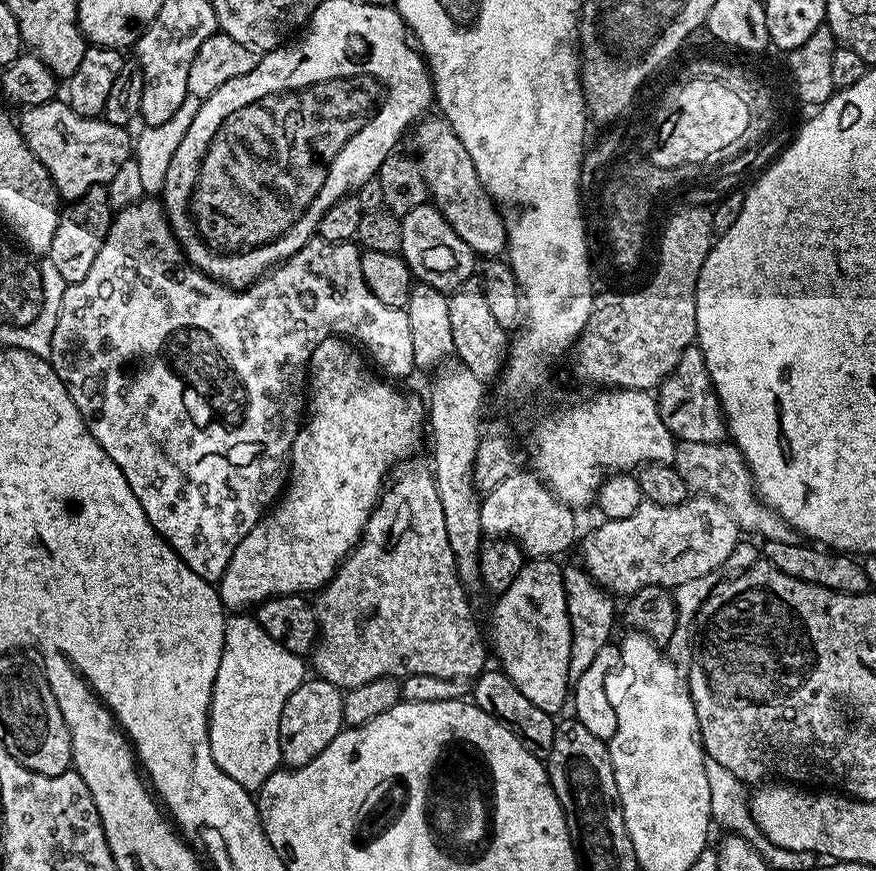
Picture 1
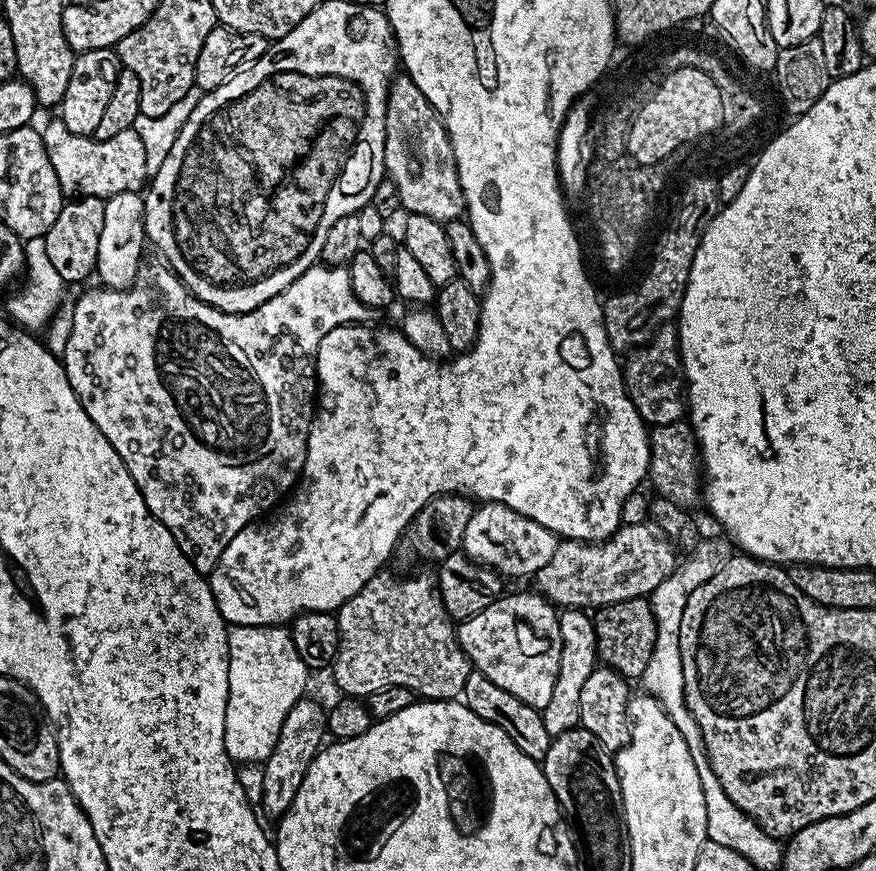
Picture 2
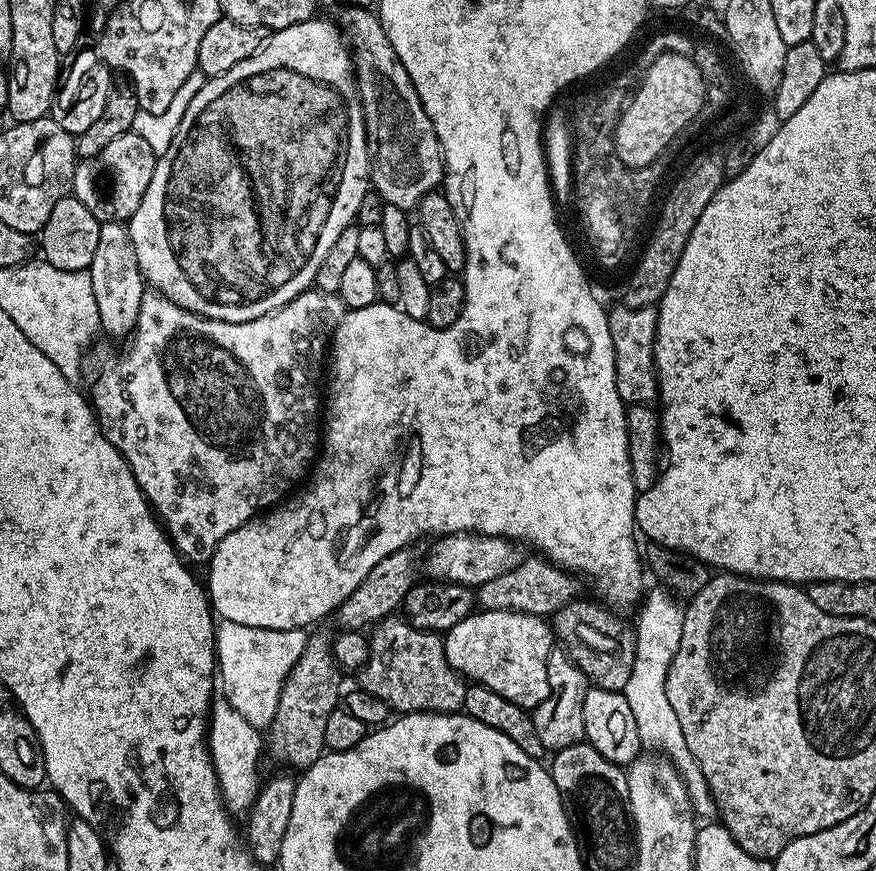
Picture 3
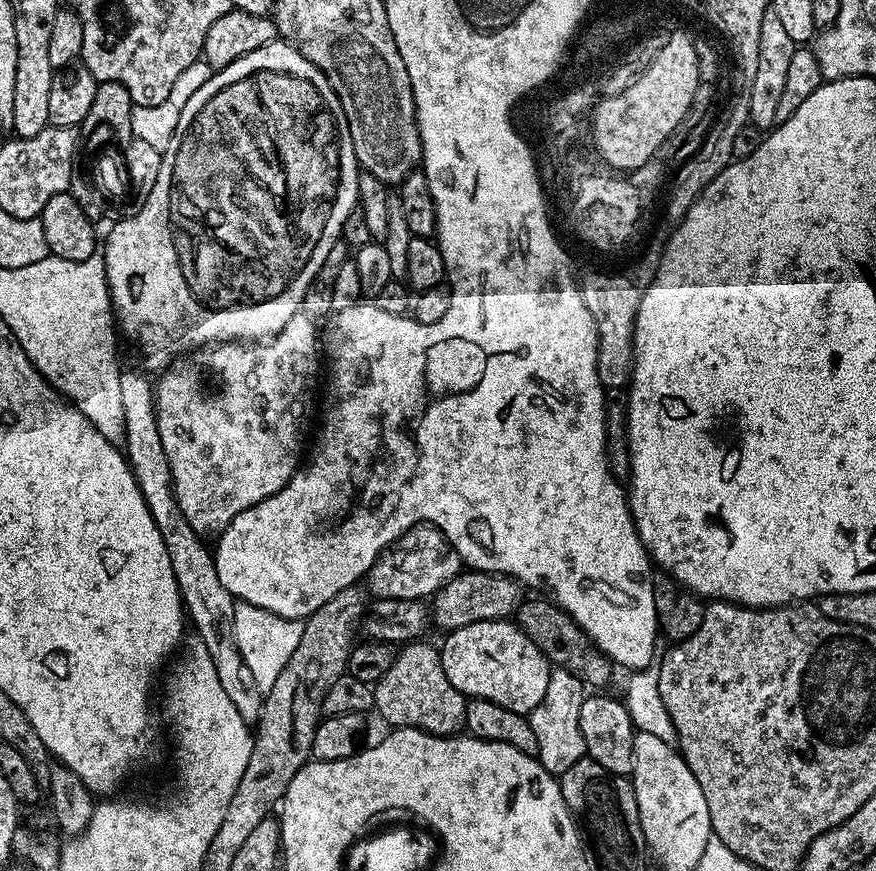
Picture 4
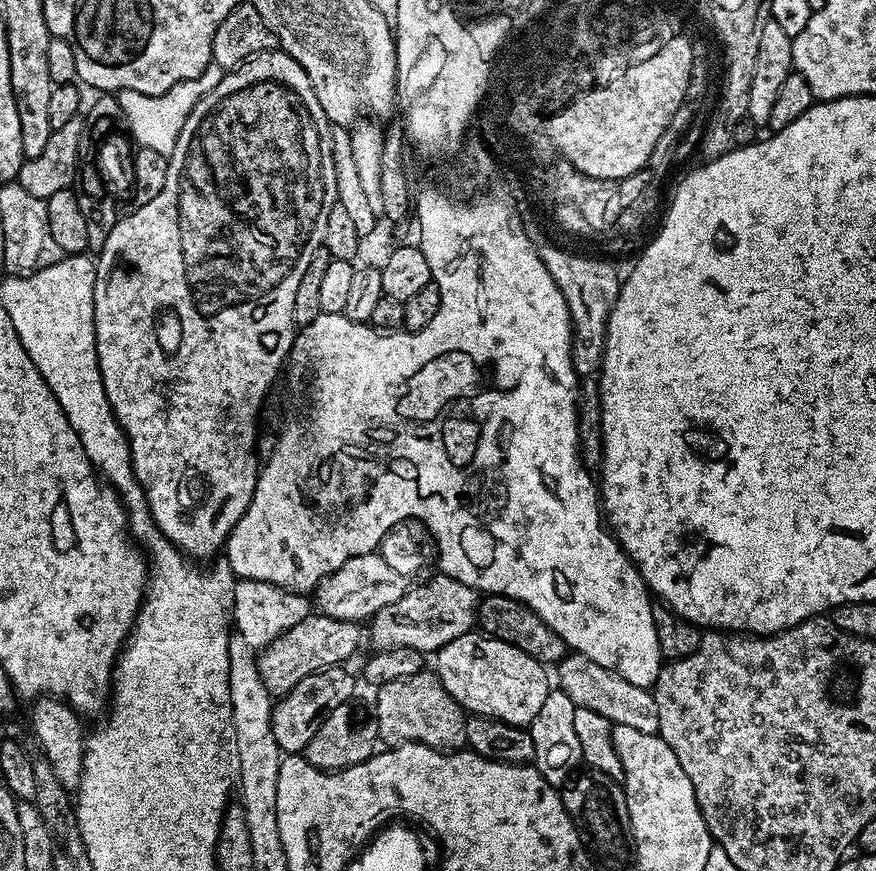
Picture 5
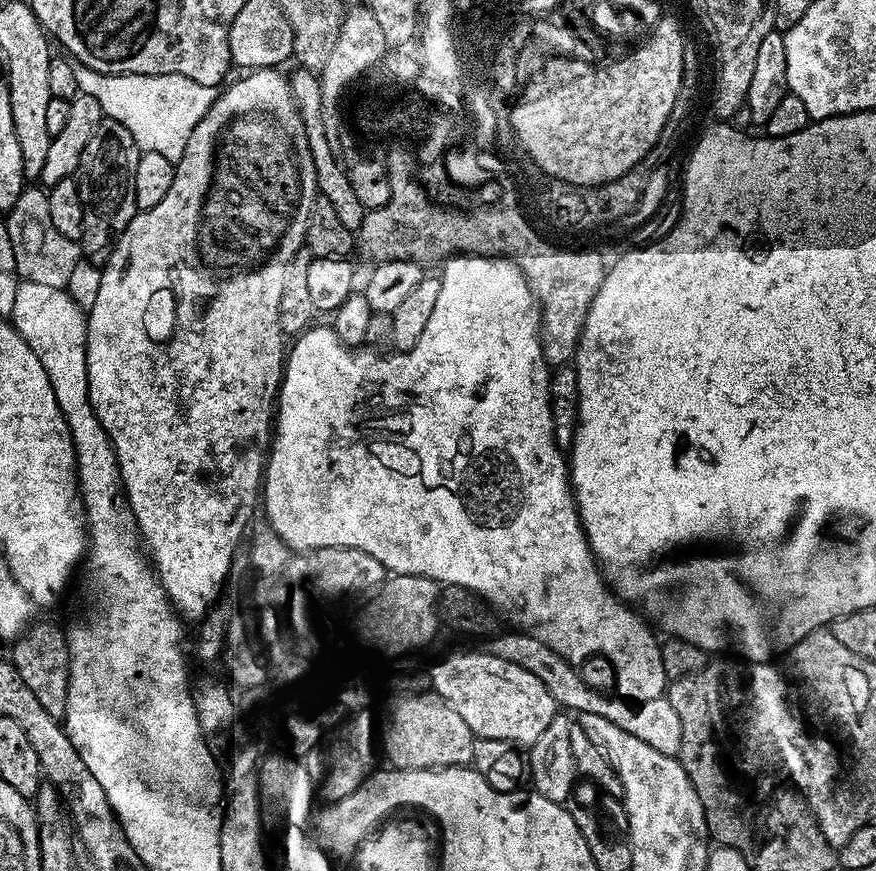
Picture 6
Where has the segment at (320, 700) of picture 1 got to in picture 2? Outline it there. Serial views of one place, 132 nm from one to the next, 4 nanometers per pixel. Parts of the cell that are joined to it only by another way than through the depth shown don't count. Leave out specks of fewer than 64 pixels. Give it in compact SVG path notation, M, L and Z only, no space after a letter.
M305 698L299 700L286 714L282 722L282 730L278 734L278 742L274 742L274 750L270 758L263 761L264 777L262 778L262 798L259 807L264 808L265 817L279 818L286 810L292 808L294 794L298 794L298 786L302 786L302 778L306 778L306 770L310 770L310 762L314 762L326 740L328 718L325 705L318 701Z

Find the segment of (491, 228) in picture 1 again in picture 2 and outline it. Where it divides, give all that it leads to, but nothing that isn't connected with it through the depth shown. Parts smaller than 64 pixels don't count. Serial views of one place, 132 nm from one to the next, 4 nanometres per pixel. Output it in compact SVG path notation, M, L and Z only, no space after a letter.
M397 74L388 88L384 171L398 186L400 208L414 216L429 216L441 222L465 215L464 195L458 182L458 166L452 143L440 115L406 74Z

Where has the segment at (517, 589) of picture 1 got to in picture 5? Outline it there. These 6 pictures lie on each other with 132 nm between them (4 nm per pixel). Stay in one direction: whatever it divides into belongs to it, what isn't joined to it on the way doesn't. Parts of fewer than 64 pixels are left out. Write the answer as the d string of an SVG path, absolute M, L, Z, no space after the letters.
M473 630L454 638L446 646L442 646L435 653L434 671L439 676L445 690L460 703L465 713L474 716L489 716L495 720L501 720L507 724L531 725L533 718L542 710L542 702L546 702L546 694L550 691L545 665L539 660L530 658L518 646L507 644L501 640L495 640L493 636L486 636Z

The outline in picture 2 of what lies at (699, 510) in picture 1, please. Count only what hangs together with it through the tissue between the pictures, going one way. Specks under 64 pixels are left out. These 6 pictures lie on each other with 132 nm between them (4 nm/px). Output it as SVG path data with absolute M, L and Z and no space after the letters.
M651 523L624 524L609 540L597 540L595 542L581 542L578 540L561 539L557 543L550 562L542 566L534 577L535 591L553 605L561 609L578 608L581 610L599 610L607 604L614 602L626 602L630 598L651 597L657 586L664 581L671 572L675 572L678 563L677 549L666 539Z

